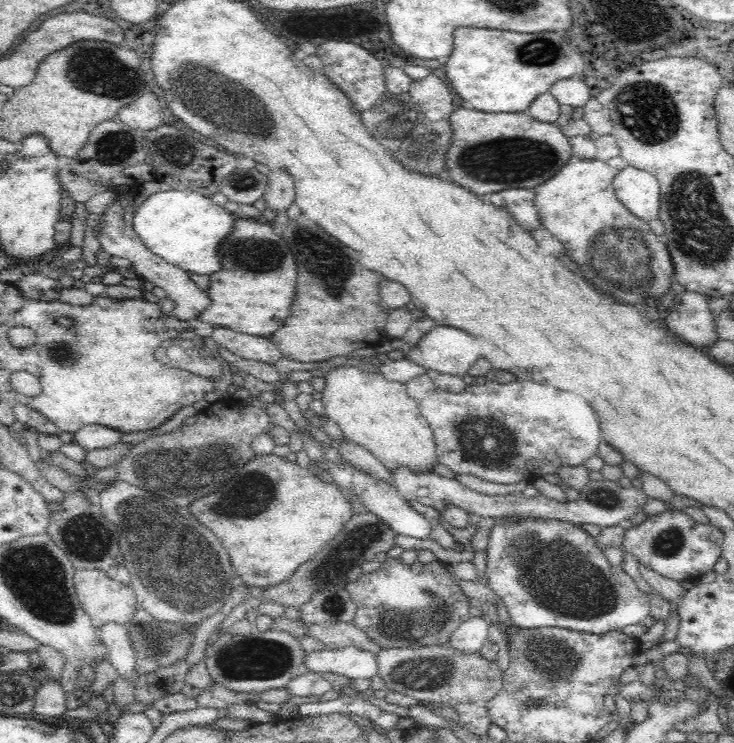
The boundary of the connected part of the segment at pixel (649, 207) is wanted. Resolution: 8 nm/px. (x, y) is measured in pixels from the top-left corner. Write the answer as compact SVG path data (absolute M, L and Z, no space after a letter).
M627 165L613 178L615 196L625 208L642 221L658 218L660 190L656 176L636 166Z

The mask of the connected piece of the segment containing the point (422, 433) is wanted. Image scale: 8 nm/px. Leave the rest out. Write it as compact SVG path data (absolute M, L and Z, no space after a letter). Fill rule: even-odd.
M345 364L331 368L322 377L324 414L340 427L345 438L369 450L387 470L400 465L427 472L436 464L432 429L421 415L417 402L410 398L404 383L386 380L378 370Z

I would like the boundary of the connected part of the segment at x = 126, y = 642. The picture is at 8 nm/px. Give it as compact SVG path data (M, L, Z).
M118 622L100 624L98 635L108 647L108 659L119 673L119 677L130 679L137 684L139 675L135 672L135 650L127 627Z

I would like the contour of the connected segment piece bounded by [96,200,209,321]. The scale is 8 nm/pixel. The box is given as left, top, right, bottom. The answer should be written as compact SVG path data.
M114 200L104 214L100 215L102 224L98 225L101 229L98 242L101 244L100 250L97 252L96 257L99 260L109 257L118 257L128 259L132 263L132 272L143 281L150 281L165 290L166 296L174 301L175 307L173 313L178 320L187 321L190 318L196 318L202 310L208 308L208 296L204 291L198 289L196 284L188 277L186 271L169 264L164 261L160 256L153 254L144 243L137 238L136 232L132 227L124 222L124 208L118 200Z

